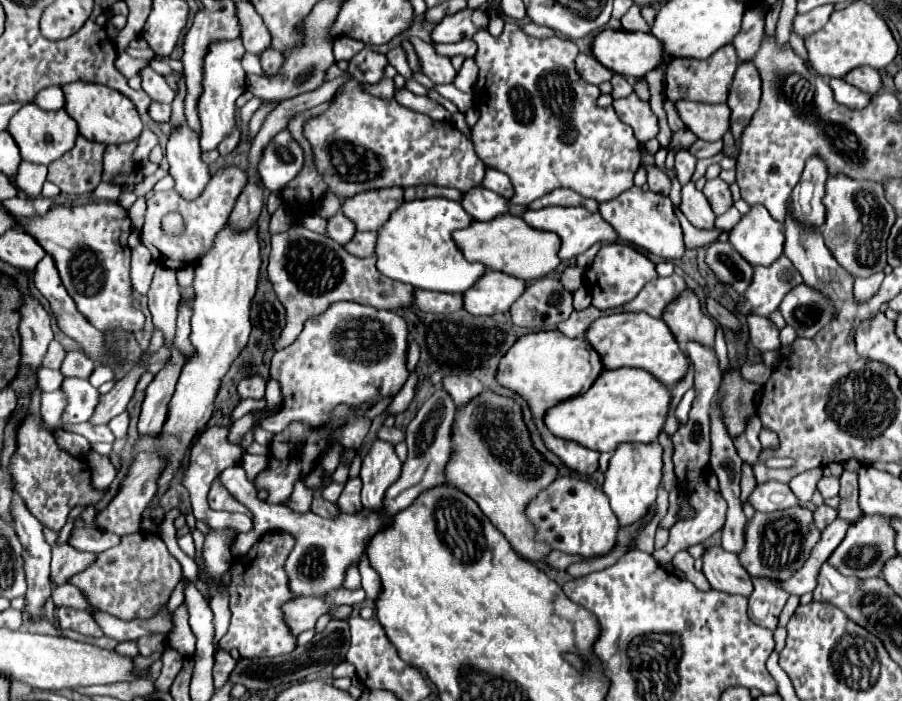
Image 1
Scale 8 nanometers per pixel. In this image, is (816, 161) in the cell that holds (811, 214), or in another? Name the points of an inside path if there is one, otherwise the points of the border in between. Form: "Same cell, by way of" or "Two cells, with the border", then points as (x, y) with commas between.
Same cell, by way of (814, 214), (816, 195)

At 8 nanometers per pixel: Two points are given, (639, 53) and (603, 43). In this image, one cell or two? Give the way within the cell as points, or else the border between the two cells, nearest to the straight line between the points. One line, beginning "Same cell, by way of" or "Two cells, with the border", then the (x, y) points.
Same cell, by way of (621, 47)

